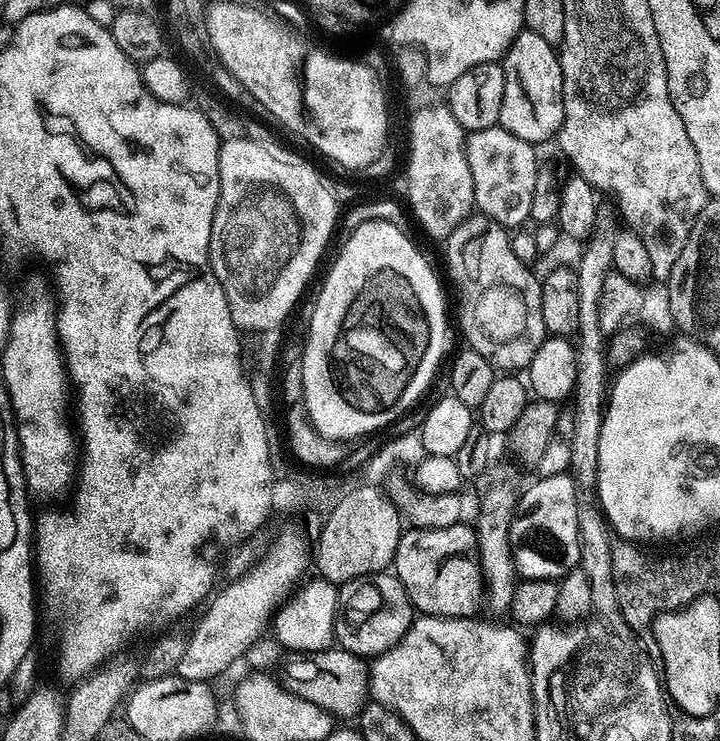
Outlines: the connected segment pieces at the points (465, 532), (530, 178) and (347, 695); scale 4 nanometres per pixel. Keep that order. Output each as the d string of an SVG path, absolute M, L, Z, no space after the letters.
M461 522L445 528L418 528L405 531L398 542L394 561L394 574L402 582L410 598L413 609L425 616L445 616L451 620L472 618L482 608L483 581L480 574L480 561L476 555L476 529Z
M497 126L467 133L464 150L474 178L475 207L503 228L519 229L523 225L520 223L529 219L530 204L534 202L537 149Z
M339 646L328 648L325 652L291 653L283 661L279 672L278 680L287 692L292 692L298 698L306 698L306 702L314 702L314 706L322 706L322 710L334 718L359 717L370 700L369 665L361 657Z

